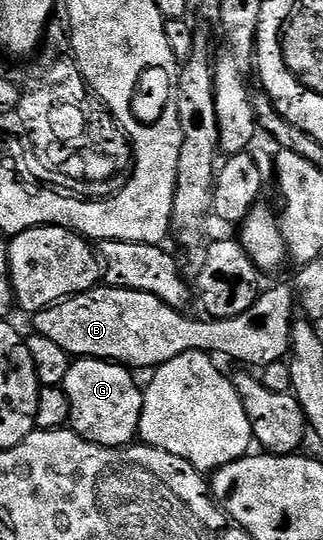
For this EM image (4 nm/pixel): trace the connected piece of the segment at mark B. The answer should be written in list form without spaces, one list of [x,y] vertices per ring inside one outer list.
[[[98,287],[74,297],[68,297],[58,305],[52,305],[32,314],[31,321],[33,321],[32,328],[35,332],[44,335],[46,339],[51,339],[51,343],[56,343],[58,347],[63,347],[63,351],[67,351],[70,358],[98,357],[101,361],[115,361],[119,365],[132,367],[134,370],[156,370],[157,366],[184,353],[210,355],[222,353],[223,356],[238,361],[241,364],[238,366],[252,367],[257,370],[265,369],[276,361],[284,362],[291,352],[295,314],[293,314],[293,293],[289,289],[266,288],[257,298],[257,302],[247,311],[243,311],[243,315],[235,315],[227,319],[204,319],[205,321],[192,321],[191,318],[185,316],[189,315],[182,310],[167,307],[167,303],[163,303],[150,293],[134,289]]]

